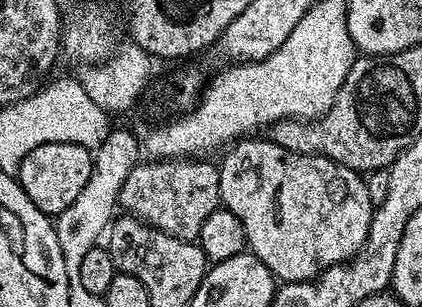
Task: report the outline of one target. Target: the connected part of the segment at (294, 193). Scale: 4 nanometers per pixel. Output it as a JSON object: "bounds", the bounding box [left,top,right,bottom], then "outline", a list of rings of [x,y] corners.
{"bounds":[218,137,373,283],"outline":[[[247,137],[242,141],[236,142],[234,144],[236,147],[224,157],[223,163],[220,162],[218,164],[219,197],[222,206],[231,211],[233,217],[237,217],[237,221],[241,221],[241,225],[245,229],[245,237],[247,238],[247,247],[250,254],[258,257],[271,270],[271,274],[275,276],[276,280],[283,283],[306,283],[322,275],[330,267],[335,267],[339,263],[346,263],[354,259],[362,247],[367,244],[367,234],[371,224],[373,204],[369,201],[369,189],[367,188],[366,178],[360,172],[349,169],[337,161],[326,159],[324,155],[306,155],[300,151],[290,151],[281,145],[272,143],[270,138],[267,137],[263,137],[263,139],[251,138]]]}

